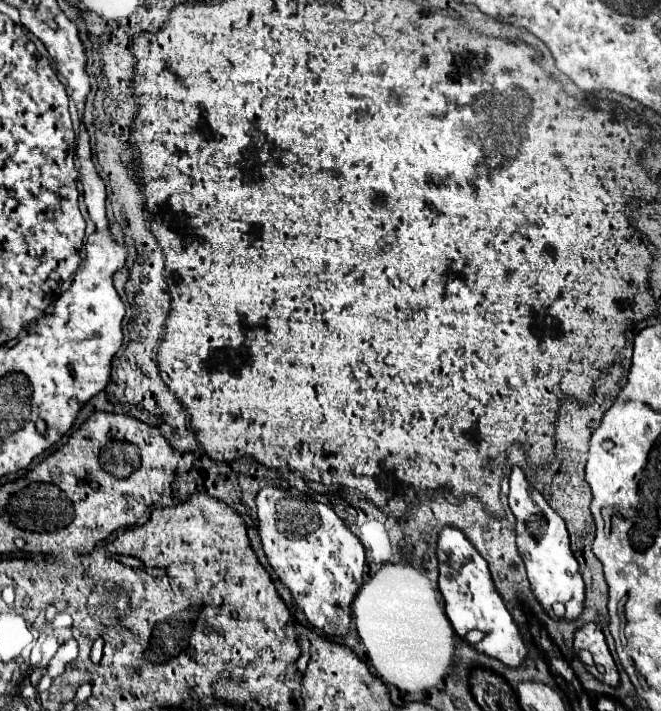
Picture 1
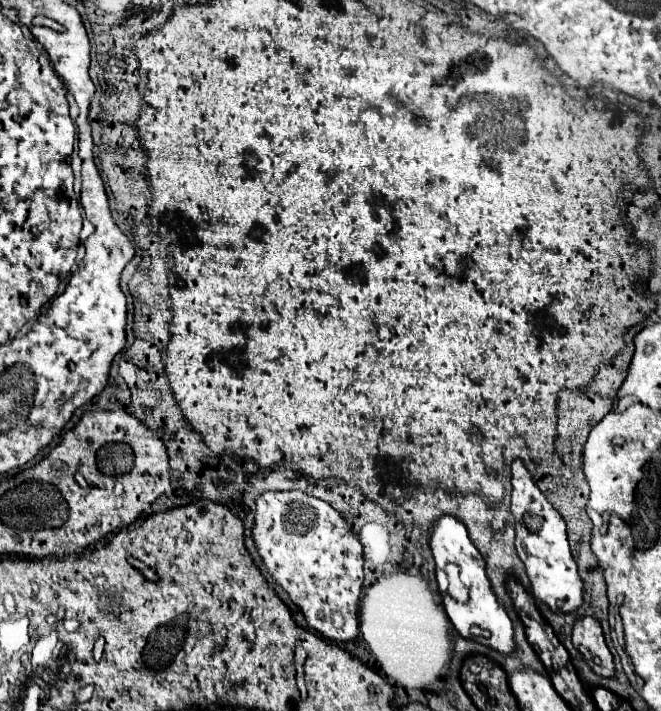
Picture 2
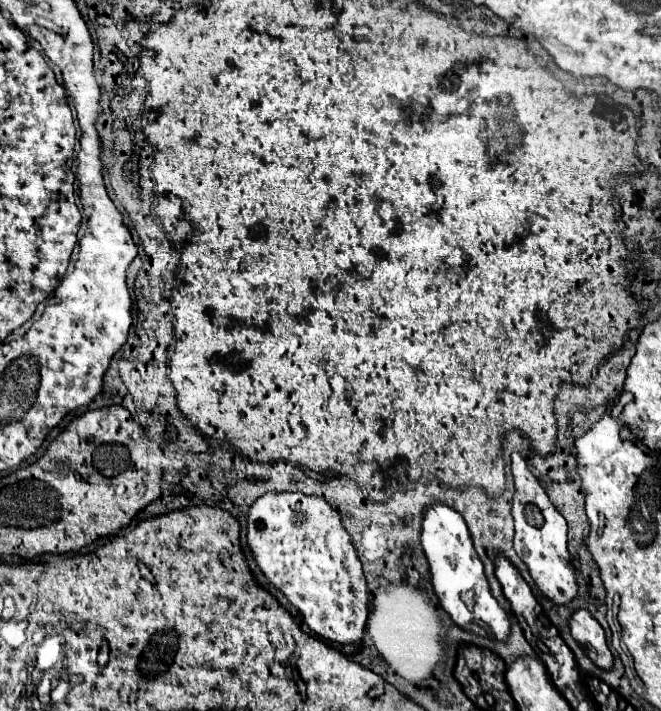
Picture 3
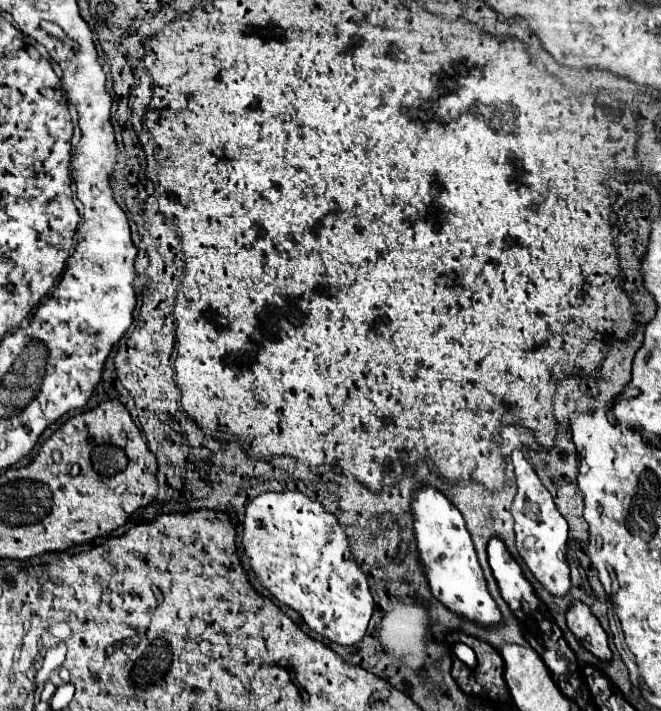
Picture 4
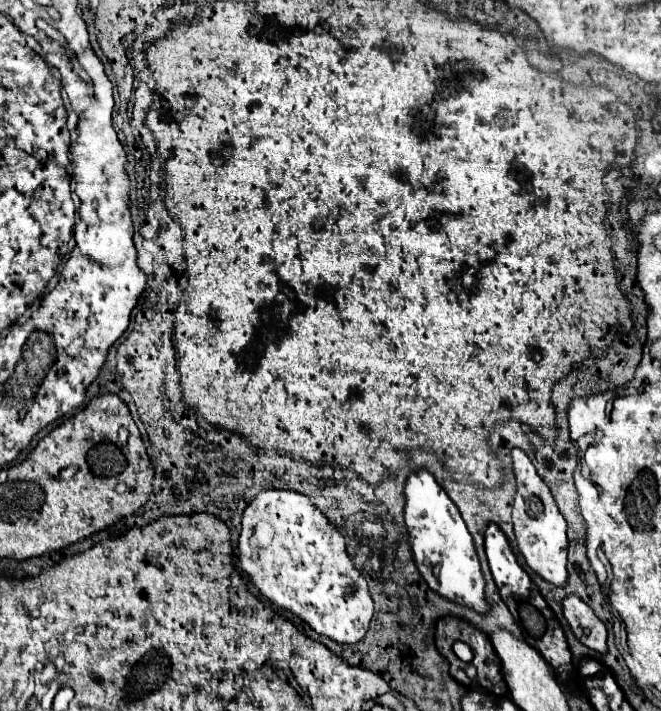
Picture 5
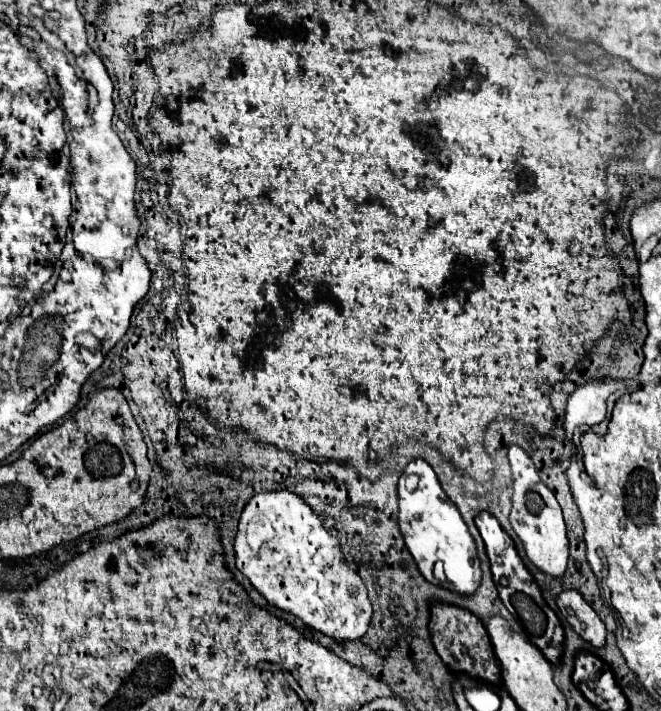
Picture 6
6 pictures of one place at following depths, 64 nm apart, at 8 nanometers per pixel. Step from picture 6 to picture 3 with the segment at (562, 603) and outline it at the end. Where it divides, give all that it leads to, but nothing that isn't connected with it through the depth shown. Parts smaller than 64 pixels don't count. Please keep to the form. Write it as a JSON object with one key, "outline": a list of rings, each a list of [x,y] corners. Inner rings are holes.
{"outline":[[[578,608],[570,620],[568,626],[572,630],[572,638],[584,648],[584,652],[592,658],[592,662],[604,670],[612,668],[612,652],[606,644],[604,628],[598,624],[598,620],[586,610]]]}

